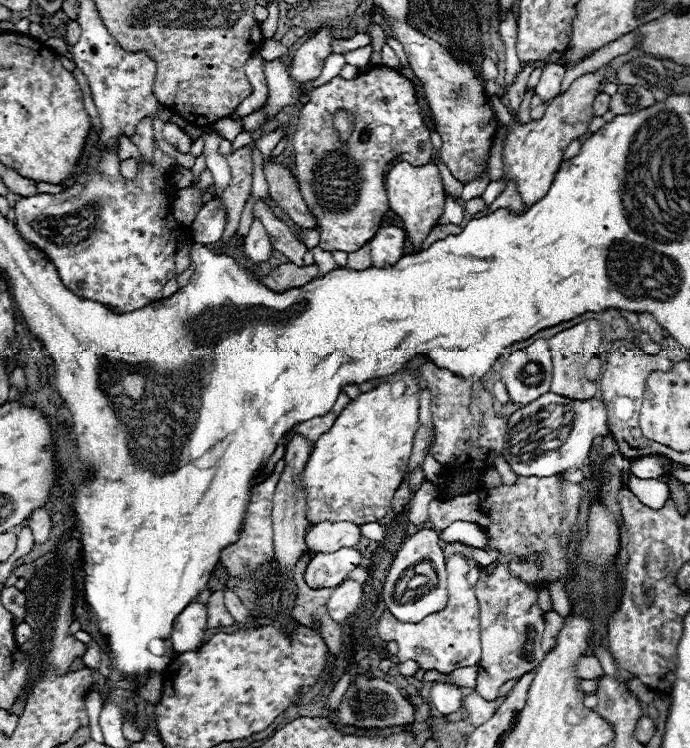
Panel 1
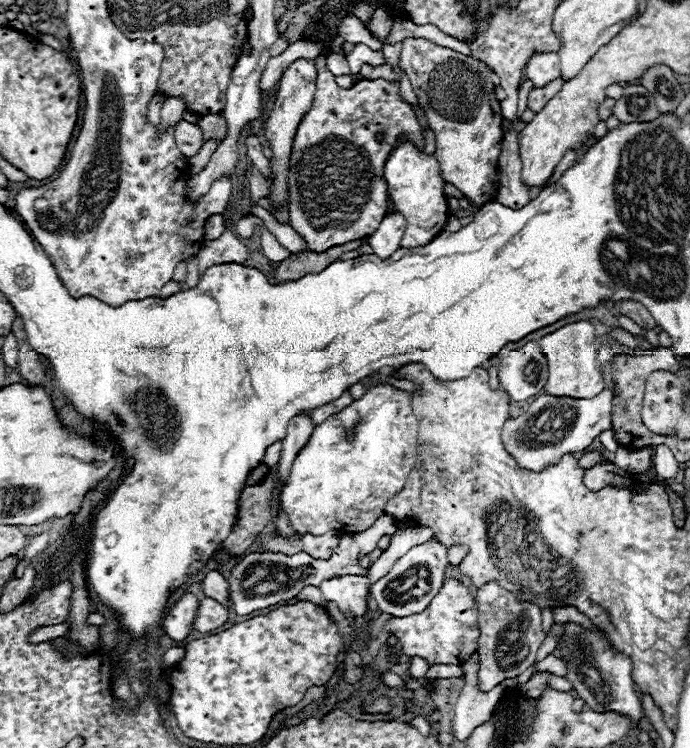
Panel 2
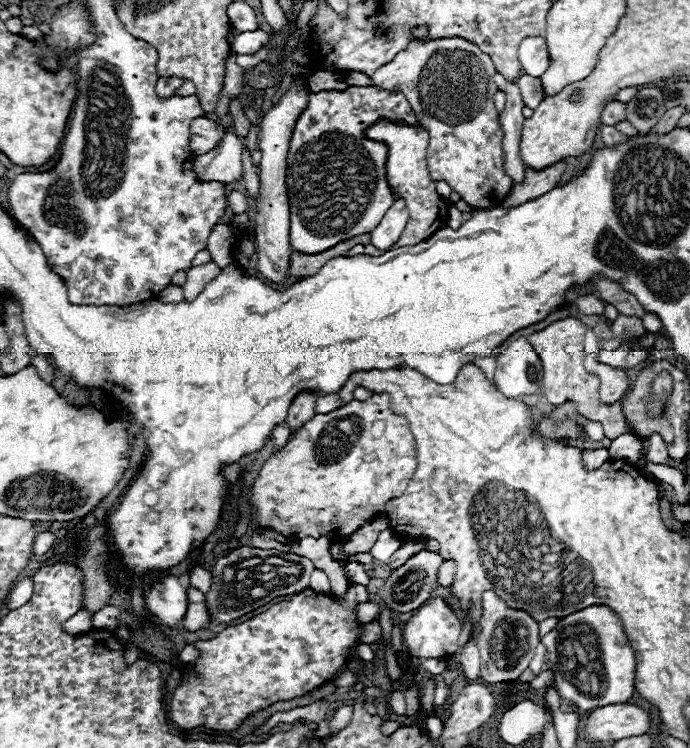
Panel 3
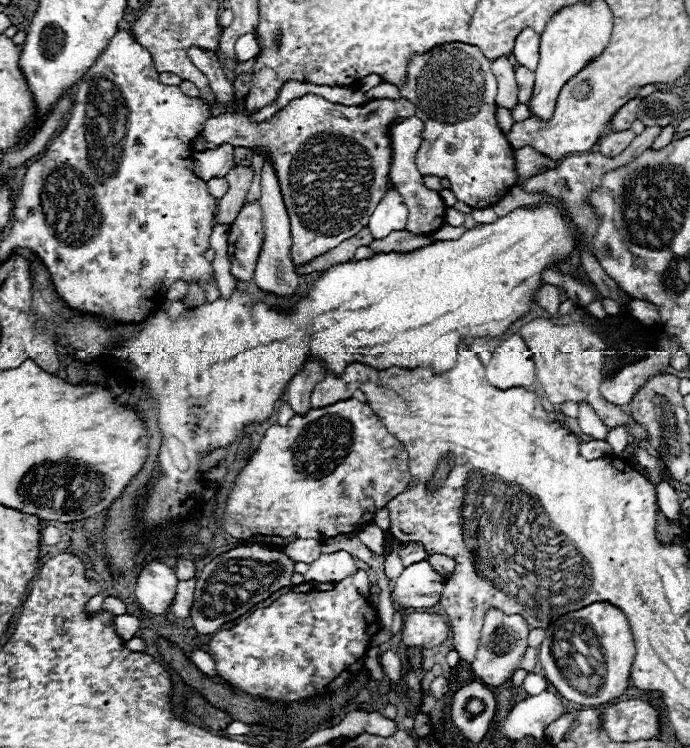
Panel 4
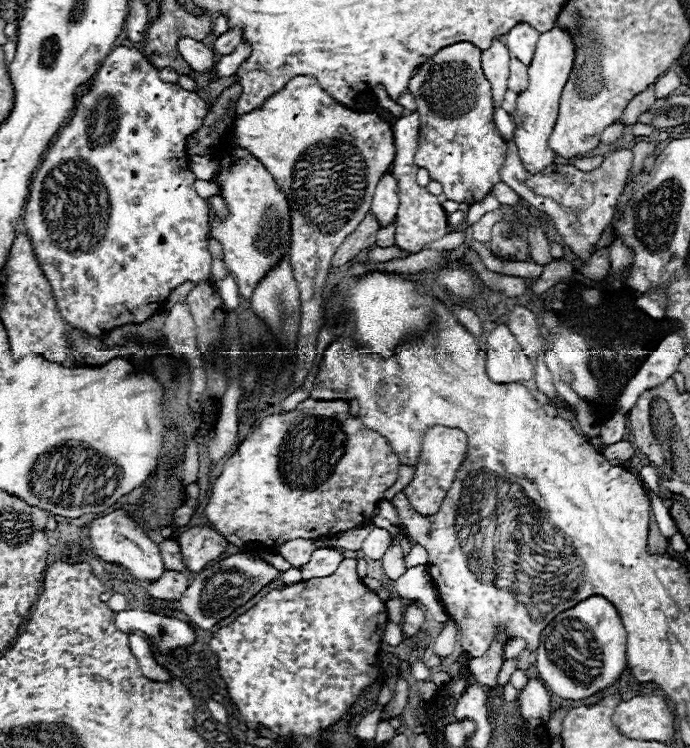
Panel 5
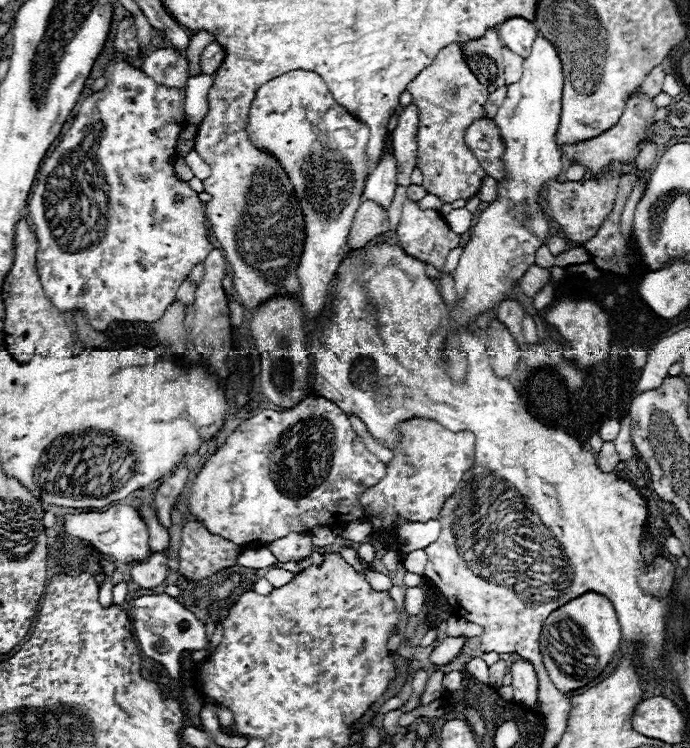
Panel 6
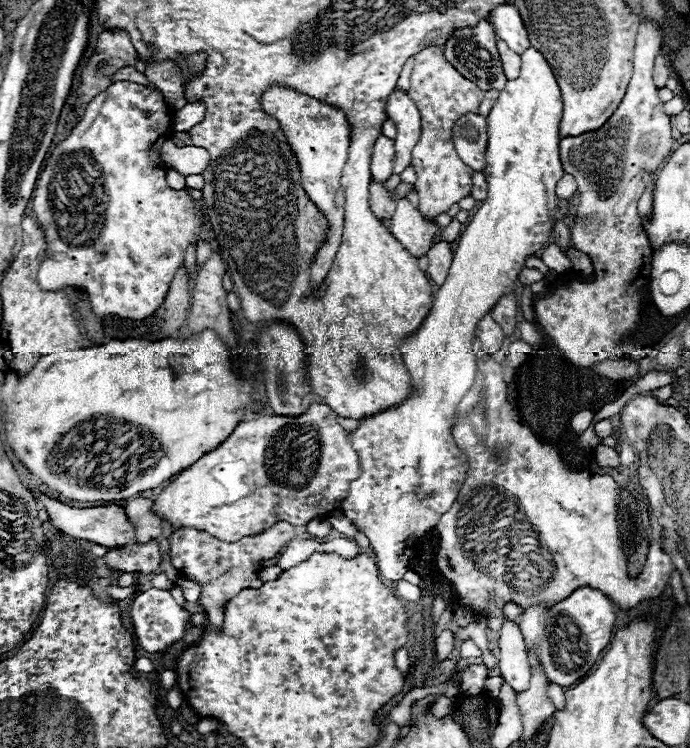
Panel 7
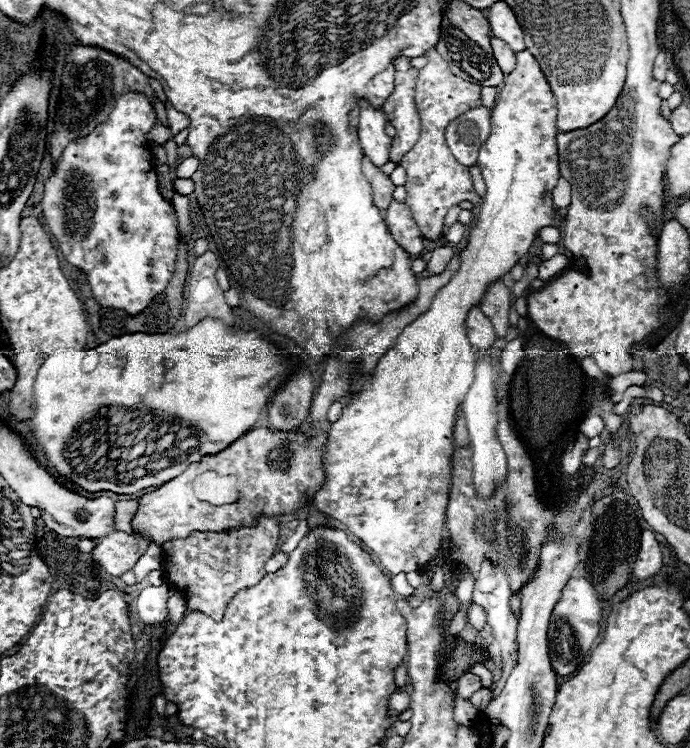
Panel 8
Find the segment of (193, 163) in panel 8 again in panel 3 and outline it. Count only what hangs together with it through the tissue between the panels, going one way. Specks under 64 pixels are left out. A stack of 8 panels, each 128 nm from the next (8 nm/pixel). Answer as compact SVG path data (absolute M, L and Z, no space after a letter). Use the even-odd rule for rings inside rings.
M226 130L220 146L210 150L208 154L194 156L194 172L198 180L202 182L222 182L222 184L232 184L242 178L242 144L232 134Z

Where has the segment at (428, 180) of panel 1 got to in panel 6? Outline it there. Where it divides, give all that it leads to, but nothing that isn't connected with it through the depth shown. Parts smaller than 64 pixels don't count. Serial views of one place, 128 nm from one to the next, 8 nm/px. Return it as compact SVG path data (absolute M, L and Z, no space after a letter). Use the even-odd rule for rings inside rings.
M408 104L396 112L398 126L392 132L392 150L398 162L398 184L410 184L410 172L416 168L416 136L420 128L420 114L414 104ZM406 200L402 206L402 216L400 216L400 224L396 226L396 238L398 244L414 258L422 260L422 262L430 262L432 266L436 266L438 270L444 266L444 260L448 256L448 252L456 246L460 246L460 234L454 234L446 220L436 212L436 210L420 210L416 202Z

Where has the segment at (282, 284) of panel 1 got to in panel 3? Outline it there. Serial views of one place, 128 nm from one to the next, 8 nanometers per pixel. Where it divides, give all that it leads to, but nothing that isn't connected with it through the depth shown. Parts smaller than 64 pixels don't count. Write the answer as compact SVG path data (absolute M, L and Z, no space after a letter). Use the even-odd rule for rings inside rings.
M360 234L360 236L354 236L350 240L344 240L340 244L336 244L334 248L330 250L324 250L320 254L300 254L300 252L292 252L292 258L290 258L290 270L288 274L290 276L314 276L328 260L332 258L338 258L338 256L346 256L348 250L356 244L370 244L370 234Z

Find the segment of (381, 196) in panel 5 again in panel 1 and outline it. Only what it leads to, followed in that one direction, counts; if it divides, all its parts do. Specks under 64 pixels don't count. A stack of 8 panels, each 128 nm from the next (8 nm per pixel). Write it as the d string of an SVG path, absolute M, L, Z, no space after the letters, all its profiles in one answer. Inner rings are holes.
M382 226L376 236L368 242L372 252L372 262L376 266L394 264L404 254L404 240L406 234L400 226Z

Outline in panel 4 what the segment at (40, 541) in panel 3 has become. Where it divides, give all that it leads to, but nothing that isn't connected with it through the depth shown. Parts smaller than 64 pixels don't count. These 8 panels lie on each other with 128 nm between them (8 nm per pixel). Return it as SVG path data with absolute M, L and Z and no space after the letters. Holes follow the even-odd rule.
M48 526L42 530L41 543L45 545L54 545L60 540L60 531L54 526Z

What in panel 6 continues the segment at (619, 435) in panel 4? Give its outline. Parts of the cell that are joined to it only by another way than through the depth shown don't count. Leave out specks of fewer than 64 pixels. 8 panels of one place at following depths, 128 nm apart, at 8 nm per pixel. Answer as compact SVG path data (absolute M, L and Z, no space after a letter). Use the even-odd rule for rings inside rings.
M606 420L606 422L600 426L598 436L600 436L602 440L610 442L610 440L614 440L614 438L618 436L618 432L620 432L620 422L618 422L618 420Z

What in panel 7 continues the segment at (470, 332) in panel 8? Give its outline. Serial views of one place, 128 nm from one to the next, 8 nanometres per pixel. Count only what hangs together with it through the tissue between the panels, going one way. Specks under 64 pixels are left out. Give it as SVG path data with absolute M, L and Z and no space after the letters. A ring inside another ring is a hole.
M490 314L482 316L476 324L476 340L492 354L498 356L502 350L502 342L504 342L504 334L502 328L494 322L494 318Z

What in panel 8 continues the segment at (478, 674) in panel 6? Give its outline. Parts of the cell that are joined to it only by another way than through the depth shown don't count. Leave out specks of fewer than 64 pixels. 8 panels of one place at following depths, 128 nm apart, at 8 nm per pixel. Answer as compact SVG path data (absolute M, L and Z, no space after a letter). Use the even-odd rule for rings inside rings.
M466 672L464 676L458 678L458 688L456 688L456 694L464 700L470 700L470 696L482 688L482 680L480 676L472 674L472 672Z

